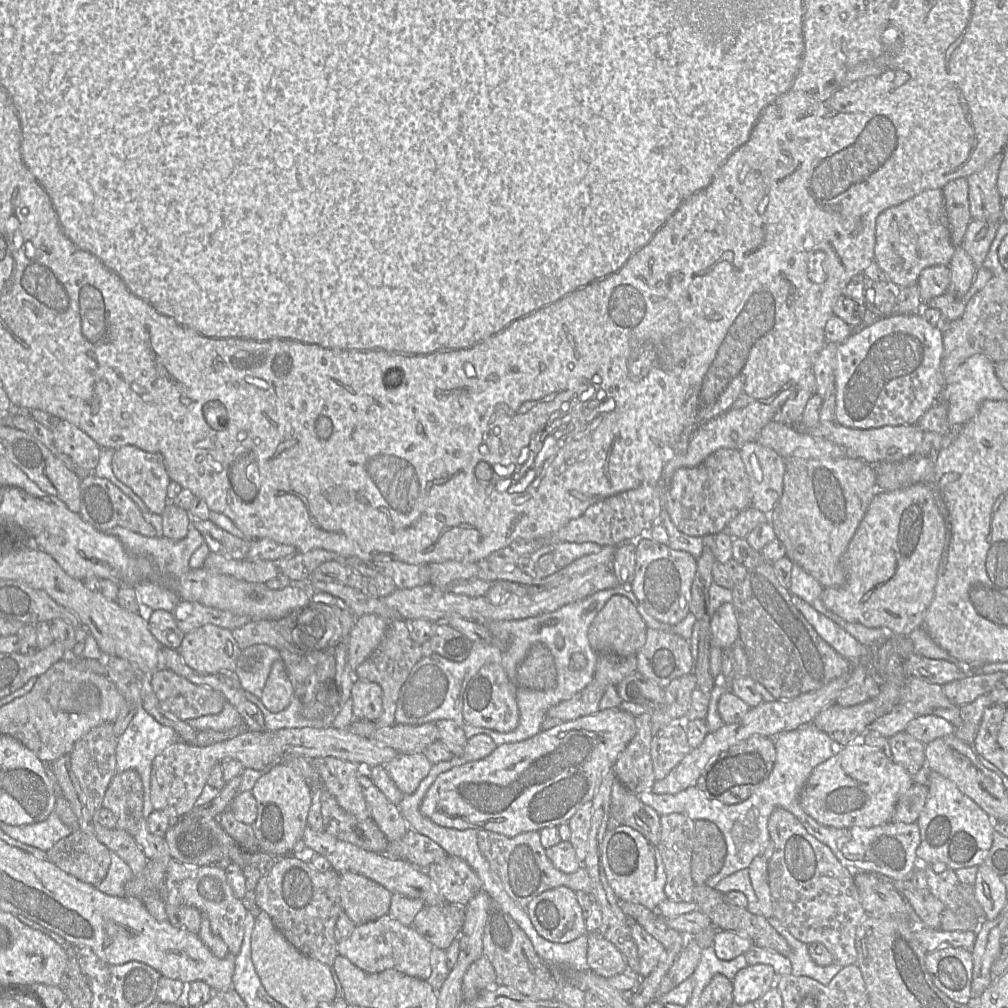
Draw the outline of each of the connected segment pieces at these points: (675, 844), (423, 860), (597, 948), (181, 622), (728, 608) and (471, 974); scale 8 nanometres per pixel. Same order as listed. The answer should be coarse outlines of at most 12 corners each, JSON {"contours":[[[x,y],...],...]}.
{"contours":[[[660,817],[656,846],[673,902],[692,902],[694,821]],[[412,829],[389,842],[386,854],[423,870],[448,857]],[[599,931],[587,933],[588,968],[604,978],[627,969]],[[180,600],[171,615],[186,635],[212,624],[233,630],[247,616]],[[733,603],[710,619],[711,646],[731,648],[739,637]],[[484,955],[463,979],[464,1000],[495,990],[497,975]]]}

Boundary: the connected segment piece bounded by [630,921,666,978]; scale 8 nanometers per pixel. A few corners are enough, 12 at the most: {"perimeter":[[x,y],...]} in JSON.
{"perimeter":[[636,922],[630,928],[646,978],[666,949]]}

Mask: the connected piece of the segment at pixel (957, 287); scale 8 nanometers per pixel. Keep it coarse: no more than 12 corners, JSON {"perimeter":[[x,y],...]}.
{"perimeter":[[961,245],[949,267],[947,292],[962,298],[977,268]]}

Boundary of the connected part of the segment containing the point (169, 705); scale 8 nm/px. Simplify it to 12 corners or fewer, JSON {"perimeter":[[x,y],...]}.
{"perimeter":[[166,667],[149,678],[162,709],[183,721],[218,714],[220,692]]}

